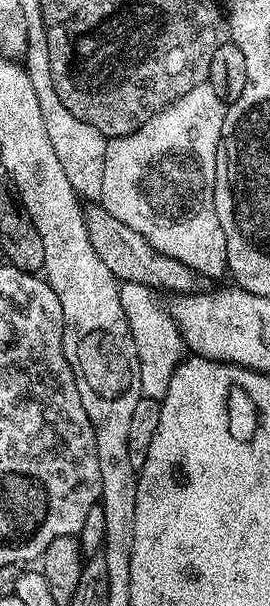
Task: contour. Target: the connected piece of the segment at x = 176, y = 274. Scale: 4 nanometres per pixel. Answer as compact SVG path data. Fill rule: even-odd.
M91 206L84 211L85 230L89 230L89 243L93 250L113 270L115 277L124 284L140 284L152 290L166 294L182 294L184 292L202 292L205 288L204 277L195 272L184 262L159 253L132 227L121 222L121 218L113 218L102 206Z

